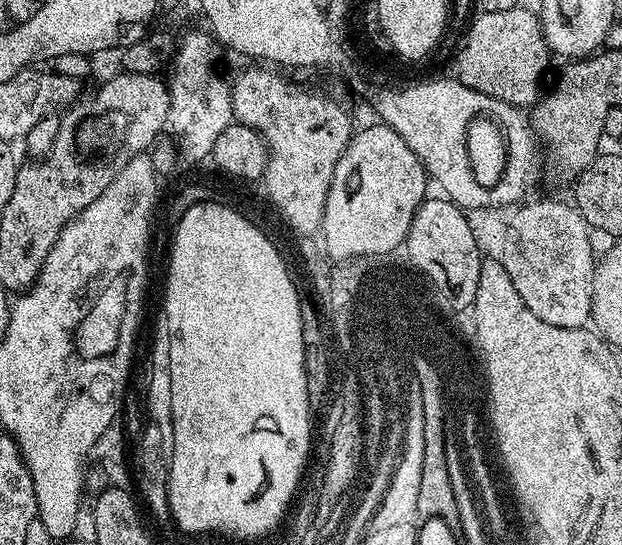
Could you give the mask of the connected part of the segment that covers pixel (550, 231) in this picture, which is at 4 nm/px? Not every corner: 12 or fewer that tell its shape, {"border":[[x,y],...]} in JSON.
{"border":[[571,202],[517,206],[504,263],[535,316],[592,318],[589,225]]}

